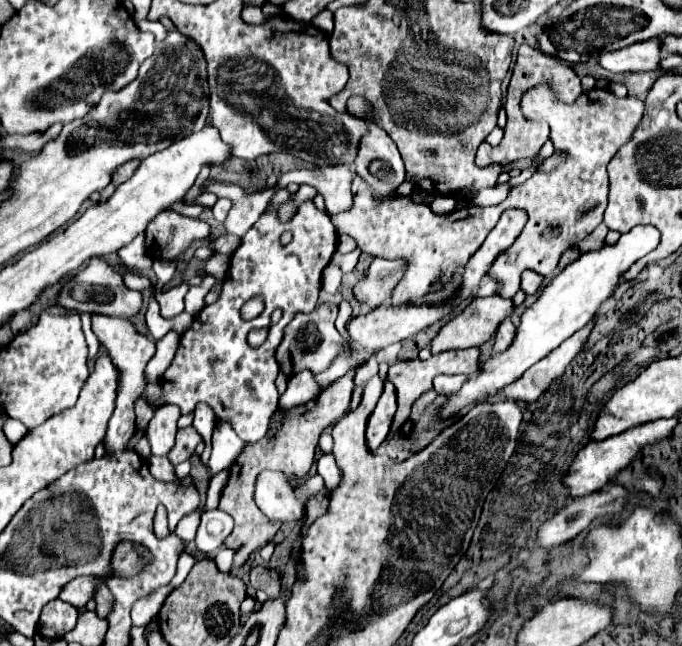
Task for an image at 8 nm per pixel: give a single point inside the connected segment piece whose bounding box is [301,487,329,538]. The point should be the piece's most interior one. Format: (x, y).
(316, 507)

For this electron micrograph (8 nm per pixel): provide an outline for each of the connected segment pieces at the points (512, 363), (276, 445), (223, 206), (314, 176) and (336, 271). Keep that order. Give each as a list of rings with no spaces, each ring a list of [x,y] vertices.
[[[639,225],[633,227],[629,233],[623,233],[617,243],[603,245],[601,249],[581,253],[579,259],[569,263],[541,293],[541,297],[523,313],[521,325],[517,327],[517,335],[511,343],[511,347],[499,355],[489,357],[481,363],[481,375],[471,377],[459,393],[455,393],[445,407],[441,409],[443,417],[451,417],[459,413],[465,405],[471,405],[481,395],[495,395],[505,385],[519,379],[533,363],[549,355],[553,349],[557,349],[565,339],[569,339],[573,333],[583,329],[593,321],[599,307],[609,299],[619,283],[623,281],[623,273],[629,271],[629,267],[645,257],[649,251],[653,251],[659,245],[659,231],[651,225]]]
[[[347,371],[347,375],[343,375],[343,379],[335,379],[335,383],[331,383],[331,387],[327,387],[327,391],[323,391],[317,399],[309,401],[307,405],[295,407],[291,409],[285,419],[281,423],[275,423],[271,427],[271,431],[275,431],[275,441],[269,443],[269,439],[261,439],[257,443],[251,443],[243,449],[243,453],[235,459],[235,463],[229,469],[229,483],[221,495],[221,503],[219,509],[229,513],[235,519],[235,527],[231,531],[231,535],[225,539],[227,547],[237,549],[239,553],[235,555],[235,563],[233,569],[243,565],[245,559],[261,549],[263,545],[267,545],[271,541],[271,537],[277,533],[279,523],[269,521],[259,507],[253,501],[253,491],[255,491],[255,479],[261,471],[265,469],[275,469],[275,471],[283,471],[289,477],[303,477],[309,467],[313,465],[315,459],[315,449],[319,443],[319,437],[323,433],[323,429],[327,429],[329,425],[333,425],[337,419],[341,419],[347,411],[349,411],[349,403],[351,403],[351,393],[353,393],[353,383],[355,373]]]
[[[219,199],[215,205],[213,205],[213,215],[217,221],[225,221],[227,213],[231,209],[231,199]]]
[[[329,165],[329,167],[319,167],[319,169],[299,169],[299,171],[289,171],[283,177],[279,177],[277,187],[287,187],[287,183],[297,183],[297,185],[313,185],[323,197],[327,205],[327,213],[335,215],[351,207],[353,193],[351,193],[351,171],[347,165]]]
[[[328,264],[322,271],[321,279],[321,289],[330,295],[335,295],[341,285],[342,272],[338,266]]]

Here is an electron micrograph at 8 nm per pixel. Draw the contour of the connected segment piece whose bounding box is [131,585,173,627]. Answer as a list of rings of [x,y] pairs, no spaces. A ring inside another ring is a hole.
[[[165,585],[165,587],[157,589],[155,593],[151,593],[149,597],[139,599],[139,601],[133,605],[133,609],[131,609],[133,625],[137,625],[137,627],[145,627],[145,625],[159,613],[159,609],[161,609],[165,599],[172,591],[172,587]]]

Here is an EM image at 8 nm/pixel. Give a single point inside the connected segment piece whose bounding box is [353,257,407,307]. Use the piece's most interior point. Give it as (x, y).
(376, 288)

